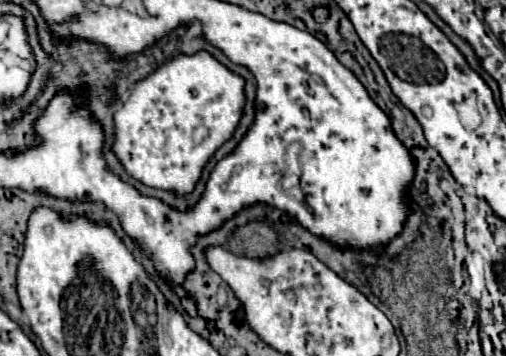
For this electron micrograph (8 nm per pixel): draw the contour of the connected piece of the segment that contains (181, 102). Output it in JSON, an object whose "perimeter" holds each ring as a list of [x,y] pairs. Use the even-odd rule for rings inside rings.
{"perimeter":[[[206,51],[192,57],[174,57],[146,79],[138,81],[130,97],[114,113],[114,153],[124,169],[140,183],[188,193],[200,179],[200,171],[208,157],[232,137],[244,105],[242,89],[244,79],[230,73]],[[198,125],[208,125],[210,135],[196,145],[192,143],[192,131]]]}

